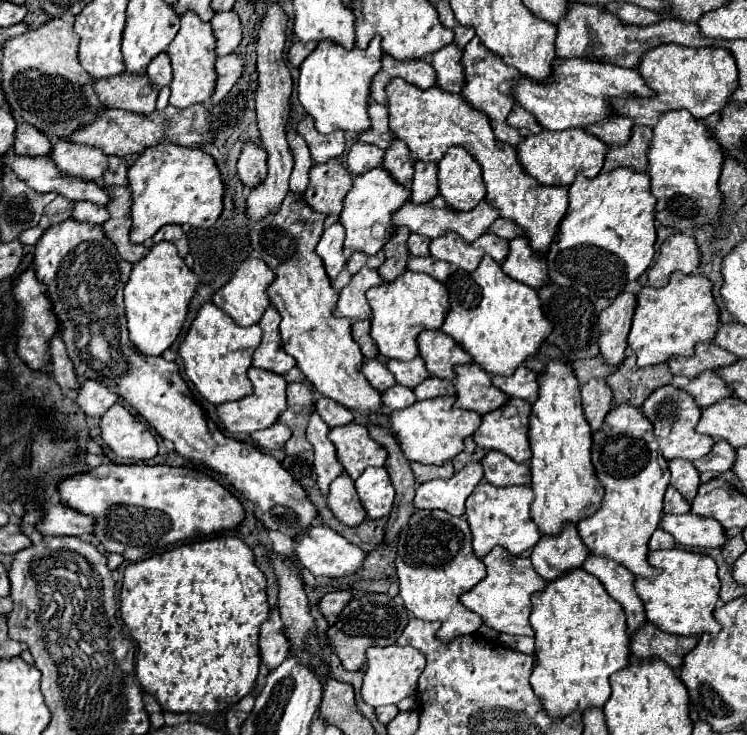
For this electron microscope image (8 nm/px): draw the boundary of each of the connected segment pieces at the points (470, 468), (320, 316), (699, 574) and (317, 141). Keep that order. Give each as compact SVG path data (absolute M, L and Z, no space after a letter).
M469 462L449 480L423 482L415 494L415 508L445 510L453 516L465 514L465 500L483 478L483 466Z
M289 192L277 214L269 214L265 220L261 220L253 226L253 230L249 234L251 246L261 252L261 258L277 274L277 278L269 286L269 298L271 298L271 304L275 308L279 308L279 314L283 318L281 320L281 338L283 338L285 352L297 360L299 370L317 388L319 394L343 404L349 410L357 410L359 414L365 414L365 416L379 414L383 410L381 392L375 390L361 372L363 354L351 338L351 322L345 318L333 316L333 310L337 304L337 290L333 290L329 276L325 276L321 258L315 252L315 246L323 234L323 220L325 220L323 214L311 210L305 202L301 202L297 198L297 194Z
M657 528L649 542L651 550L649 564L659 568L661 576L635 580L635 590L645 604L647 620L667 634L677 634L677 636L701 636L705 632L717 634L721 630L721 624L713 616L715 604L719 600L719 578L715 560L711 556L673 546L675 546L673 536L663 528Z
M305 116L299 124L297 124L297 132L305 138L309 150L311 150L311 158L315 164L327 162L331 158L339 158L345 150L345 138L343 132L333 132L333 134L319 134L315 130L313 118Z

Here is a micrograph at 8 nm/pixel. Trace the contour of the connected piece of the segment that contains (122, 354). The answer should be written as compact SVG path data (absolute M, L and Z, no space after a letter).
M67 218L65 222L47 228L35 244L33 266L37 280L47 286L53 312L59 320L59 334L81 382L91 378L105 384L117 396L127 400L165 440L171 440L177 454L193 464L203 462L207 468L223 474L231 486L253 502L255 516L267 530L279 530L295 538L295 554L299 562L315 576L339 578L361 568L365 552L329 526L313 524L317 518L315 506L301 484L297 484L273 456L259 452L253 444L225 436L191 398L187 382L181 378L175 362L167 362L161 356L145 356L135 350L127 338L123 304L123 288L129 282L133 266L119 256L115 244L105 236L103 226Z

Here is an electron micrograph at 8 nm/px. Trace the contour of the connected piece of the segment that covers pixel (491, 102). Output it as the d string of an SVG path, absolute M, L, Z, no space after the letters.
M477 36L465 46L463 64L465 64L467 82L465 82L465 88L463 88L461 96L463 96L473 108L477 108L477 110L481 110L481 112L485 112L485 114L489 116L491 126L493 126L493 132L495 132L495 136L497 136L499 142L517 146L517 144L523 140L523 136L521 136L515 128L511 128L511 126L507 124L507 116L509 116L515 100L513 100L513 96L509 96L509 92L499 92L499 84L505 82L505 80L521 80L523 74L515 72L513 66L505 66L503 60L501 60L497 54L493 54L489 48L485 48Z

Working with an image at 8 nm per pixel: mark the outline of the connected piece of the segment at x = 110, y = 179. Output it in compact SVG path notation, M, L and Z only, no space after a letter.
M109 156L109 170L103 176L103 184L127 186L127 170L129 170L129 164L125 162L125 158Z

